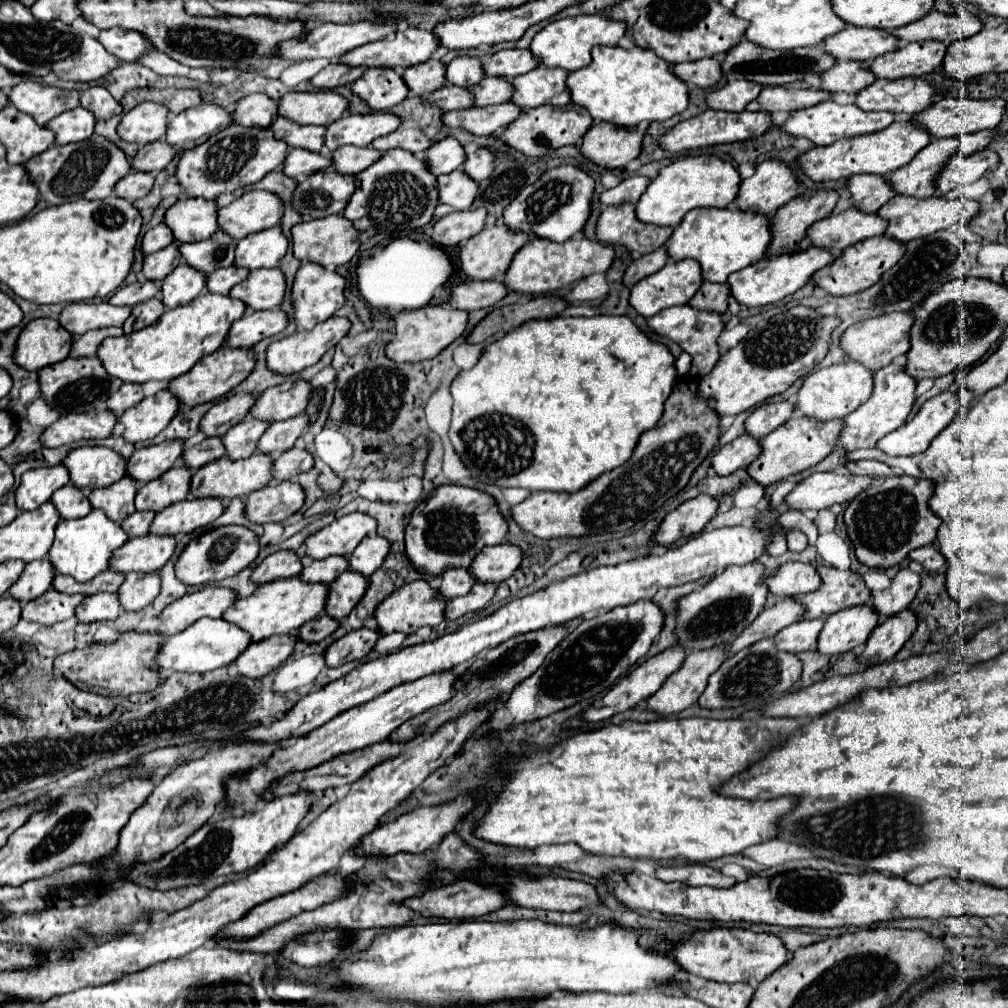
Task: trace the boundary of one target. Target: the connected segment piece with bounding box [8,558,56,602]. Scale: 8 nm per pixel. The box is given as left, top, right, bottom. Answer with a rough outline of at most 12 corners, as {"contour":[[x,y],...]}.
{"contour":[[30,562],[8,592],[30,602],[52,588],[52,562]]}

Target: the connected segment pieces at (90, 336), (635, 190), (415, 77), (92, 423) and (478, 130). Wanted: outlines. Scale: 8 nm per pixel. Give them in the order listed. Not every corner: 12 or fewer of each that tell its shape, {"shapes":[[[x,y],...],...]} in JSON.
{"shapes":[[[100,328],[72,344],[74,356],[96,356],[100,342],[122,336],[122,328]],[[630,176],[602,192],[602,204],[638,204],[650,184],[646,176]],[[440,47],[428,62],[404,70],[412,96],[440,90],[448,50]],[[112,410],[66,414],[44,430],[48,448],[108,438],[118,424]],[[514,102],[472,106],[442,116],[476,136],[498,134],[522,114]]]}

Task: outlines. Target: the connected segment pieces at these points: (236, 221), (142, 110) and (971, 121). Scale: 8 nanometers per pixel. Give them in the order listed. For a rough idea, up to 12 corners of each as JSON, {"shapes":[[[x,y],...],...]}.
{"shapes":[[[266,190],[246,192],[218,210],[232,238],[276,226],[282,200]],[[154,102],[120,120],[120,138],[148,144],[164,138],[168,110]],[[942,98],[914,116],[934,138],[996,128],[1006,100]]]}

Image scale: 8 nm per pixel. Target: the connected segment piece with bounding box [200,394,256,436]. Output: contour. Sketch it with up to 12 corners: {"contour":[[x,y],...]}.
{"contour":[[252,394],[228,396],[214,404],[200,422],[206,436],[222,436],[244,420]]}

